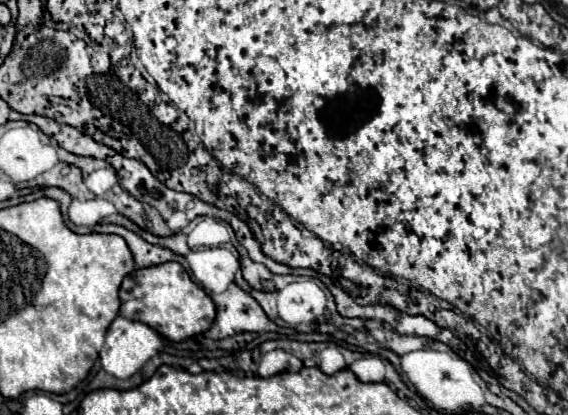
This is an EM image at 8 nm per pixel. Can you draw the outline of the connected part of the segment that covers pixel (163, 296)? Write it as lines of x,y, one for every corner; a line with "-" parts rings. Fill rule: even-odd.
175,261
149,269
135,269
123,279
119,297
121,313
125,317
153,327
161,337
173,343
181,343
209,331
217,317
217,307
213,299

